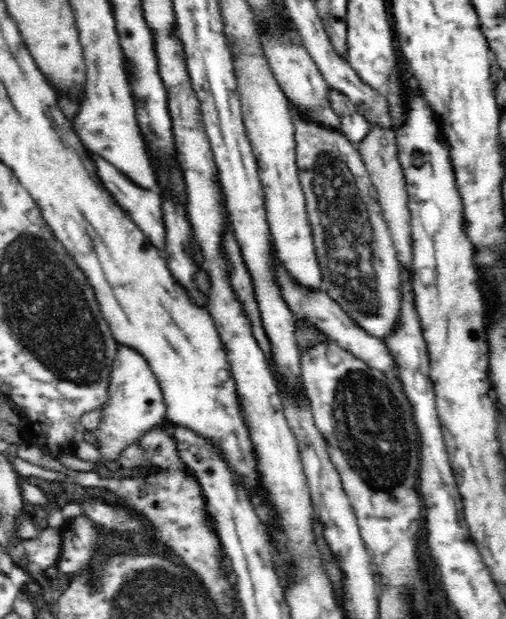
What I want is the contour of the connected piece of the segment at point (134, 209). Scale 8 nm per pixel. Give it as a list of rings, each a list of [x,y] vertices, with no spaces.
[[[91,154],[92,161],[97,167],[98,177],[102,180],[102,184],[106,187],[106,190],[112,194],[116,203],[128,214],[128,217],[134,221],[136,226],[144,232],[146,241],[152,243],[153,247],[156,247],[161,251],[161,255],[165,256],[165,234],[163,223],[163,211],[161,211],[162,198],[156,189],[144,190],[142,187],[136,186],[128,177],[125,177],[121,171],[105,161],[98,155]]]

